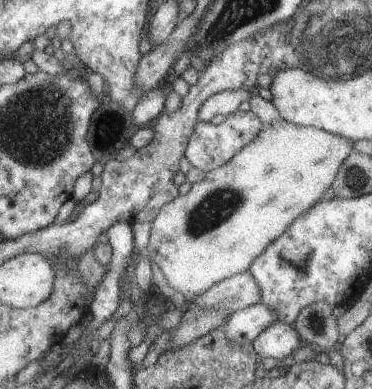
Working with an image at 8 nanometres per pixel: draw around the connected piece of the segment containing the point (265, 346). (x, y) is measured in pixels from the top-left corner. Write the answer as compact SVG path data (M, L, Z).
M279 320L273 321L252 341L252 347L255 353L265 359L273 357L279 361L291 355L294 349L297 349L303 341L299 333L295 331L292 324L284 324Z

